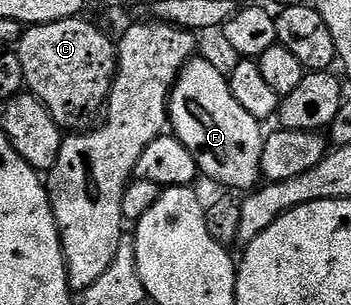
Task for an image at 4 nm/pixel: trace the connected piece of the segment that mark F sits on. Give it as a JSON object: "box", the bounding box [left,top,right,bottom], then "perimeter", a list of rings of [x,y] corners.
{"box":[169,57,265,193],"perimeter":[[[195,57],[186,64],[185,71],[182,72],[179,80],[174,85],[174,92],[170,94],[170,118],[169,122],[172,124],[173,134],[179,139],[179,141],[185,145],[190,153],[193,155],[193,159],[197,163],[199,172],[205,177],[205,175],[216,181],[220,185],[226,186],[226,189],[237,191],[242,190],[242,193],[253,190],[261,182],[262,172],[262,159],[263,159],[263,145],[265,143],[265,132],[262,131],[261,122],[252,117],[252,113],[246,112],[240,105],[240,101],[236,101],[236,97],[232,97],[232,89],[230,88],[229,78],[225,74],[218,75],[218,71],[209,63],[206,59],[201,57]]]}

